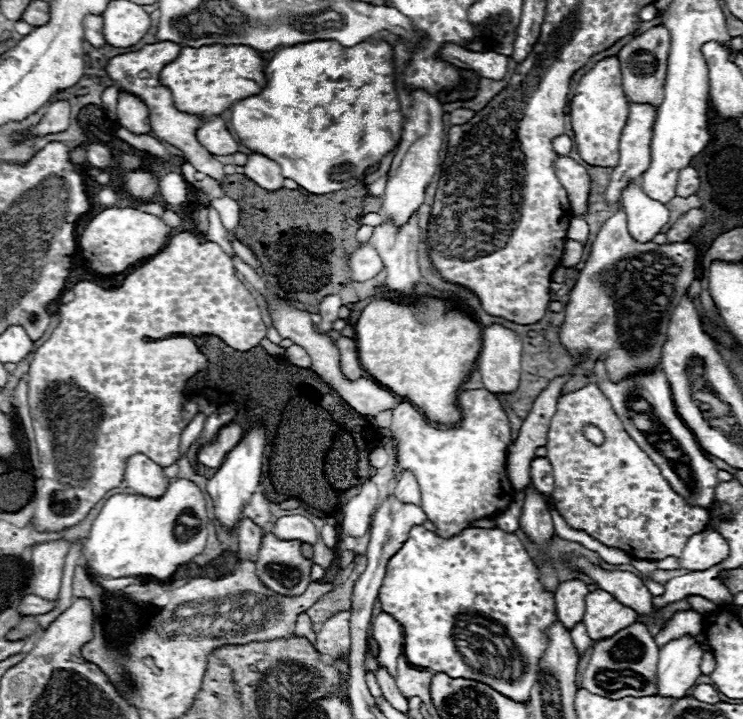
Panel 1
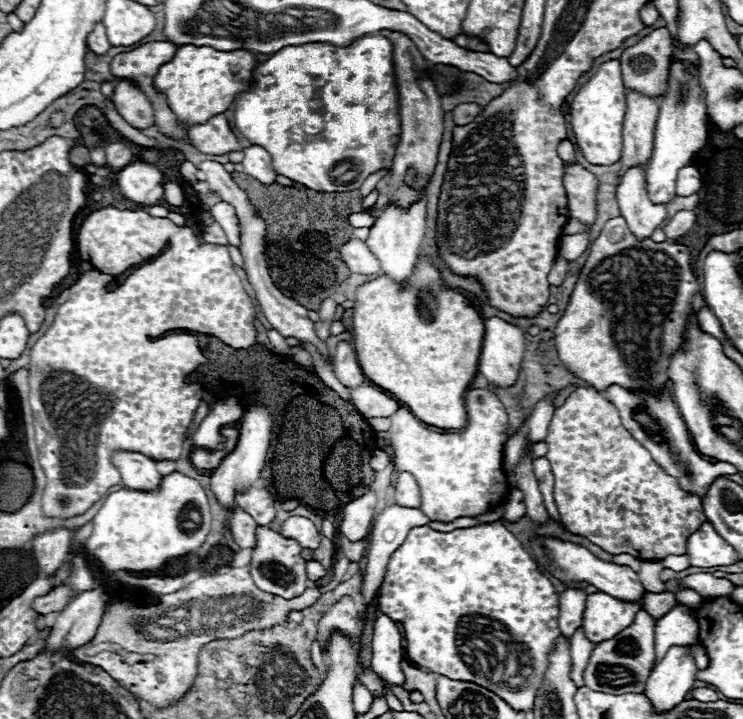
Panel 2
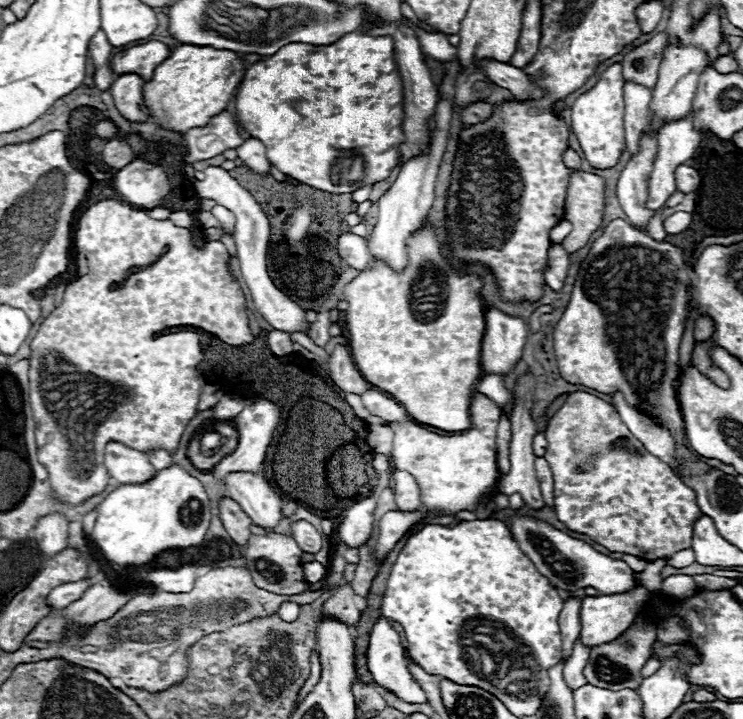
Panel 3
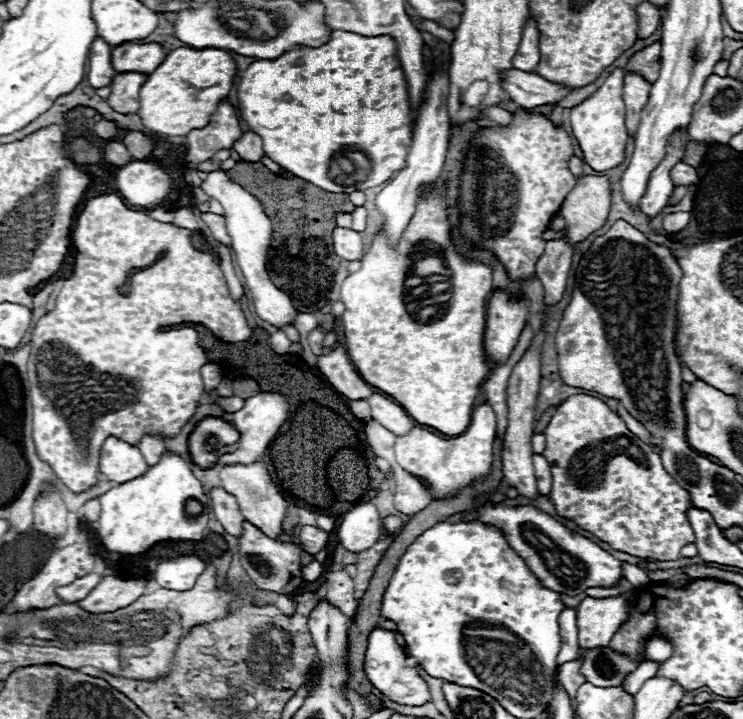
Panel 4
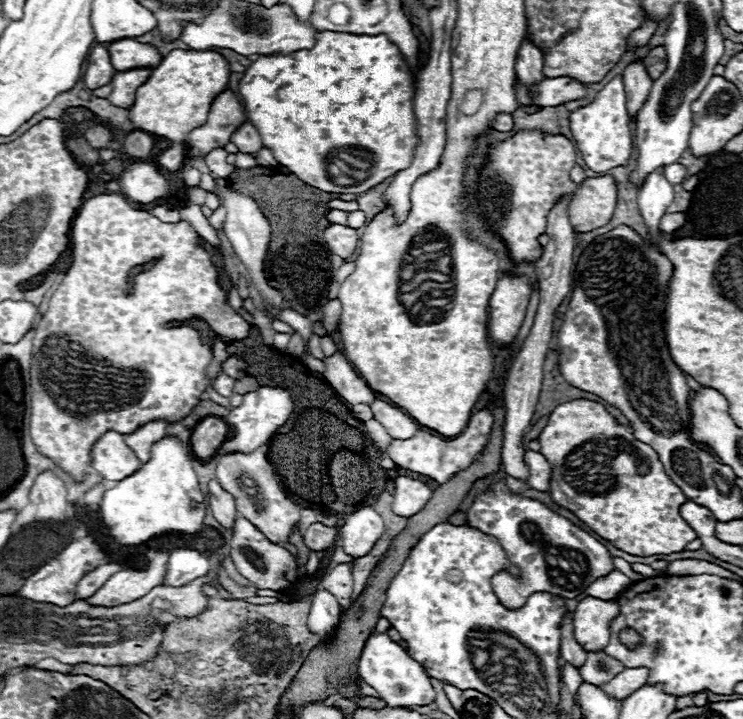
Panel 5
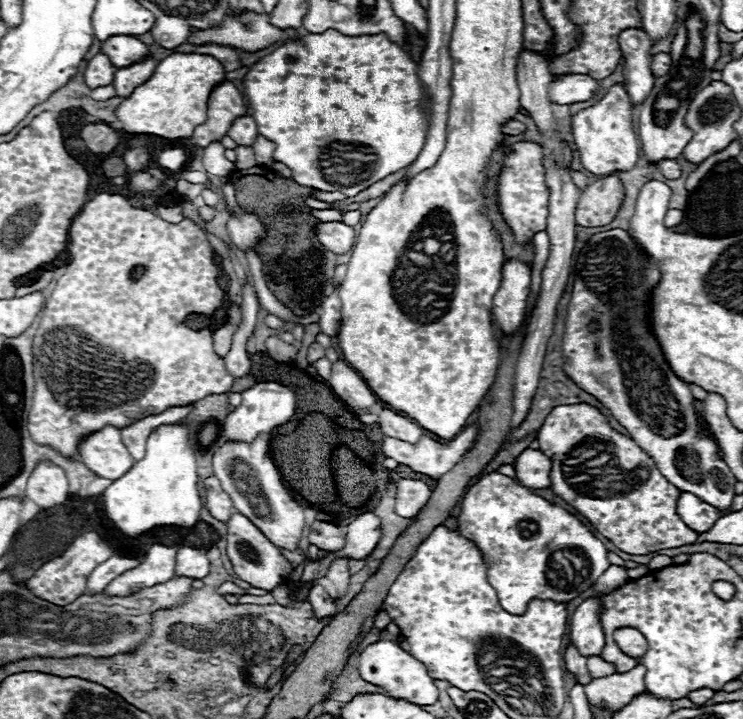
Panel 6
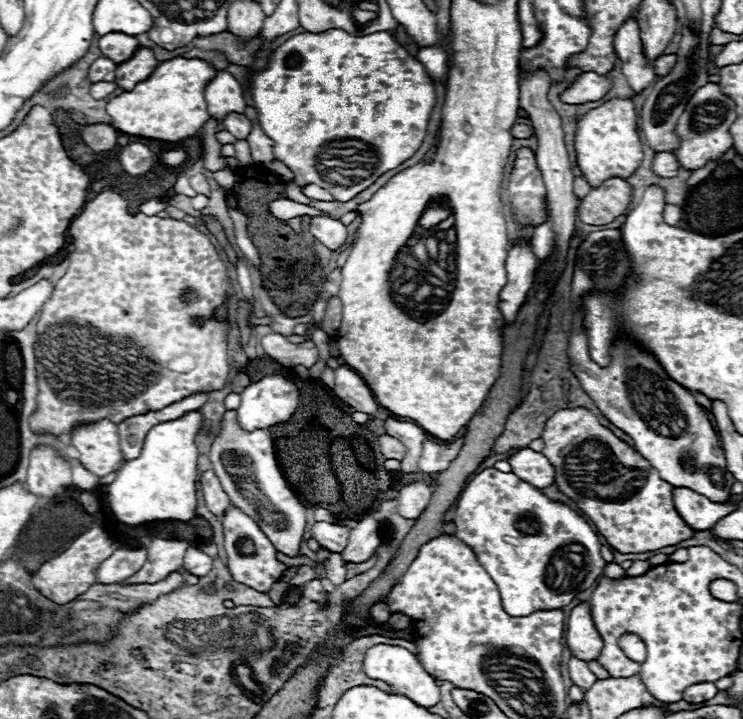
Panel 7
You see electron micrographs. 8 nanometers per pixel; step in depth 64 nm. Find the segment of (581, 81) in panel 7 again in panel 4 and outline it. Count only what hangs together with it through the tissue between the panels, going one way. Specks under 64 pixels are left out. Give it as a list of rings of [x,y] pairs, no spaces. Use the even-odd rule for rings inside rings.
[[[510,68],[504,74],[502,86],[508,90],[512,100],[522,108],[556,104],[566,94],[570,94],[568,88],[562,88],[558,84],[542,80],[536,74],[528,74],[528,72],[522,72],[522,70],[516,70],[516,68]]]

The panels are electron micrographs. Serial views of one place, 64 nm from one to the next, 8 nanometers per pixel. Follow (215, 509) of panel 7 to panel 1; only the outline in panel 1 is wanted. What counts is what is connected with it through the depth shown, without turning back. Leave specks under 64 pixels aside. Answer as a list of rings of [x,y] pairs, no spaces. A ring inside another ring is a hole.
[[[248,518],[240,520],[240,524],[238,524],[238,552],[240,554],[254,558],[260,550],[262,538],[264,538],[264,530],[260,526],[256,526]]]

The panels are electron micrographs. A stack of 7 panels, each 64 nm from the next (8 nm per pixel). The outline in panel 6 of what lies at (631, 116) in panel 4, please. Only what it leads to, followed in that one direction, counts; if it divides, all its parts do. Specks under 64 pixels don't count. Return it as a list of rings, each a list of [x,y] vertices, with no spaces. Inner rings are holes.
[[[630,28],[630,30],[624,30],[620,34],[620,50],[626,58],[626,62],[624,62],[624,86],[626,86],[626,92],[628,92],[634,106],[642,104],[650,96],[650,90],[654,88],[654,76],[650,72],[650,46],[652,46],[652,40],[648,38],[648,34],[644,30]]]

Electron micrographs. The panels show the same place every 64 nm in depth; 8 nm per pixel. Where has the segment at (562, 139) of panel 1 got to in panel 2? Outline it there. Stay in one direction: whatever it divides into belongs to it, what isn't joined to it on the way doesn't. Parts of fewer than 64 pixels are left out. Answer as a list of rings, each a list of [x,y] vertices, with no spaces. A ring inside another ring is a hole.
[[[566,138],[558,144],[558,156],[564,160],[564,162],[576,162],[574,158],[574,144]]]

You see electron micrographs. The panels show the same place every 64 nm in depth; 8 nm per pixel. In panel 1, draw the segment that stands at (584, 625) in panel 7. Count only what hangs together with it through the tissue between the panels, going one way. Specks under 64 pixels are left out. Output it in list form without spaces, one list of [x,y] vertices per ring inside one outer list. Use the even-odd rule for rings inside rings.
[[[596,588],[586,596],[586,612],[582,622],[592,640],[610,638],[636,620],[638,614],[632,608],[620,604],[610,592],[602,588]]]

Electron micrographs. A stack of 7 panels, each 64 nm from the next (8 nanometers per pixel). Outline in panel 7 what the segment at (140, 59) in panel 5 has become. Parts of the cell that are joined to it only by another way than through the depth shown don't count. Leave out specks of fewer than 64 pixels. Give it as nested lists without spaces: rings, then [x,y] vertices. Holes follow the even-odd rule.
[[[110,32],[98,40],[98,46],[106,58],[112,62],[126,62],[126,58],[134,56],[134,50],[138,50],[140,42],[134,36],[120,34],[120,32]]]

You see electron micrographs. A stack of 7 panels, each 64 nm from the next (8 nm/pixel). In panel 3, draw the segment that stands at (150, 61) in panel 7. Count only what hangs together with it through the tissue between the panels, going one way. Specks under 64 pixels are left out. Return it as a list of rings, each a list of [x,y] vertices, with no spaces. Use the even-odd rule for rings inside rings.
[[[124,74],[124,76],[118,76],[110,88],[114,106],[130,122],[148,122],[150,120],[150,110],[144,104],[142,86],[144,86],[144,80],[140,76]]]

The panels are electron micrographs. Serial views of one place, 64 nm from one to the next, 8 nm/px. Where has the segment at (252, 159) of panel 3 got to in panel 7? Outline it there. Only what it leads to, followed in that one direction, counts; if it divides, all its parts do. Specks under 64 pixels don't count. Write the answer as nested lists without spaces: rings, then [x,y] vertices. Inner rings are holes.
[[[228,114],[224,120],[224,128],[236,138],[236,140],[246,140],[250,130],[252,130],[252,120],[246,118],[244,114]]]

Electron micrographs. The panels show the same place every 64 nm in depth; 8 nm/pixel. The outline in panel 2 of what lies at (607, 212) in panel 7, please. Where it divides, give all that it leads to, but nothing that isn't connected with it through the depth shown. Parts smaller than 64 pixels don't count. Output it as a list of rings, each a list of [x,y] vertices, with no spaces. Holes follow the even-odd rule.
[[[564,164],[564,170],[570,218],[592,226],[596,218],[596,178],[580,164]],[[588,232],[576,234],[576,236],[562,236],[560,240],[560,254],[568,262],[574,262],[576,258],[580,258],[586,248],[588,248]]]

